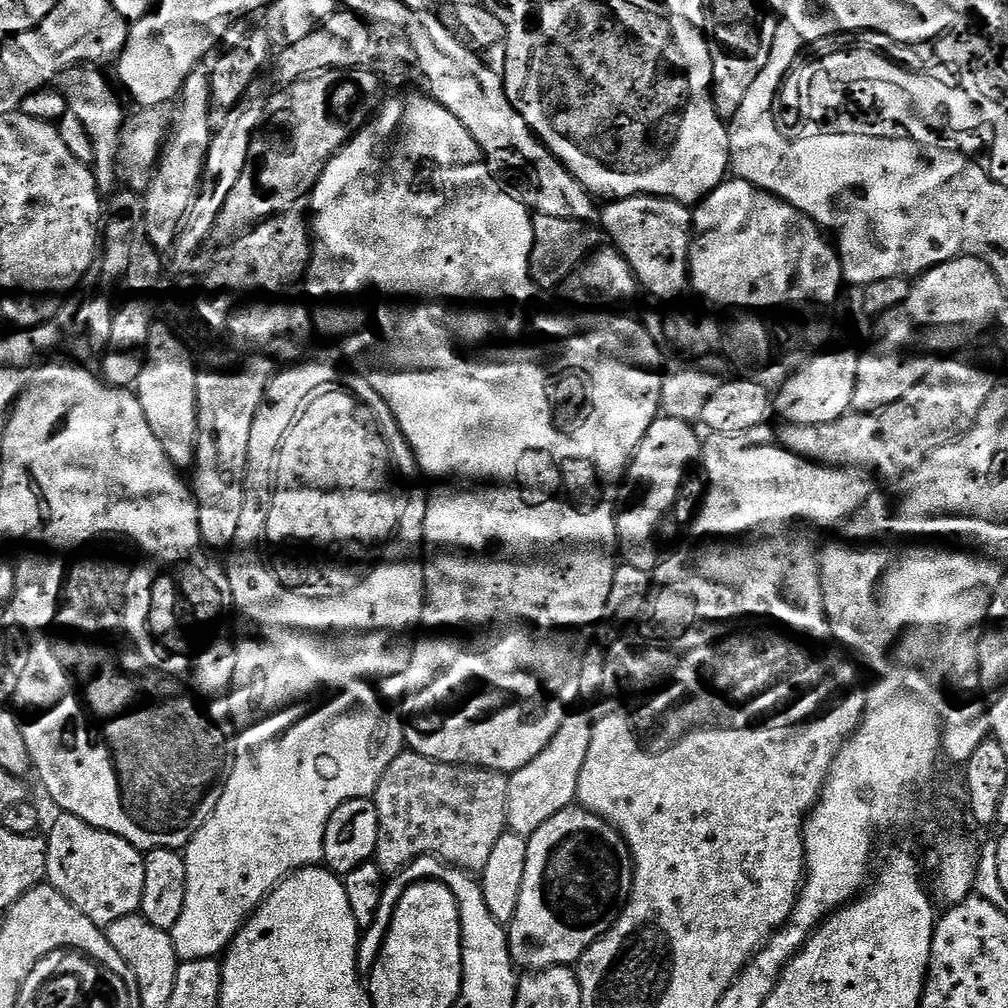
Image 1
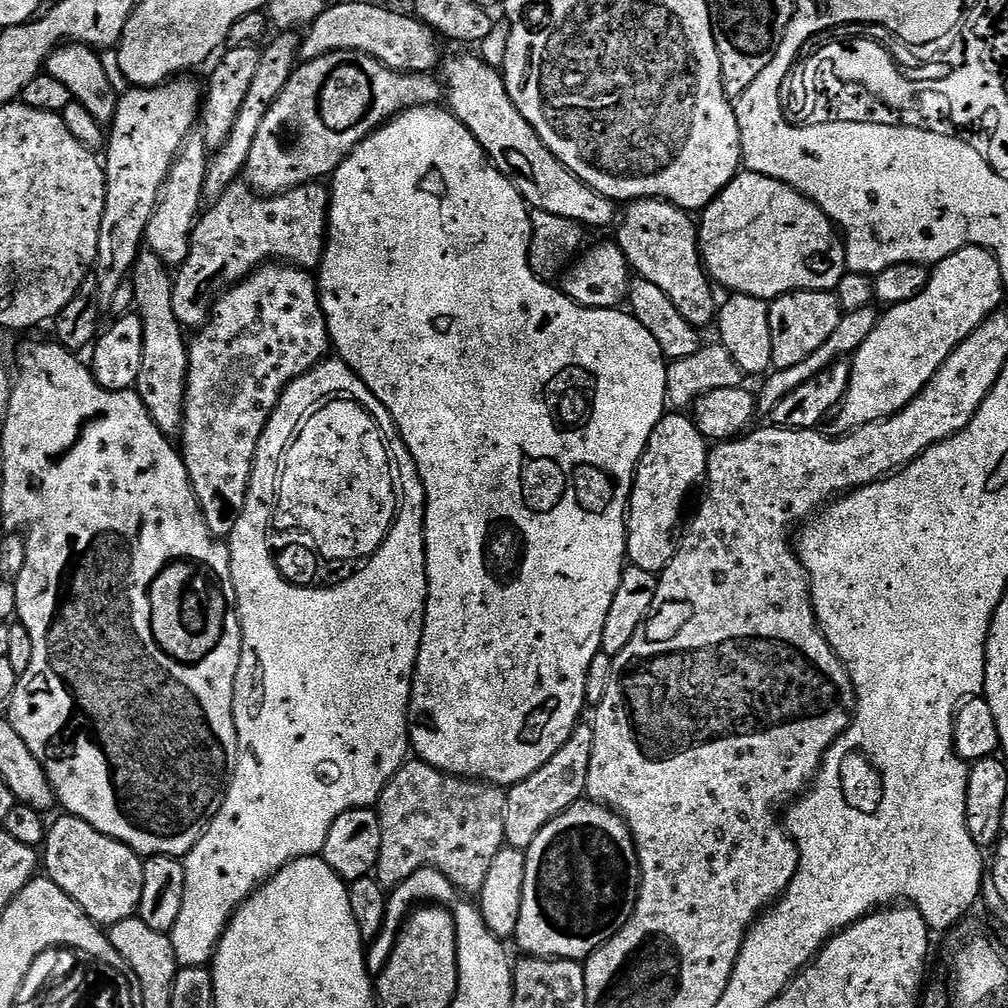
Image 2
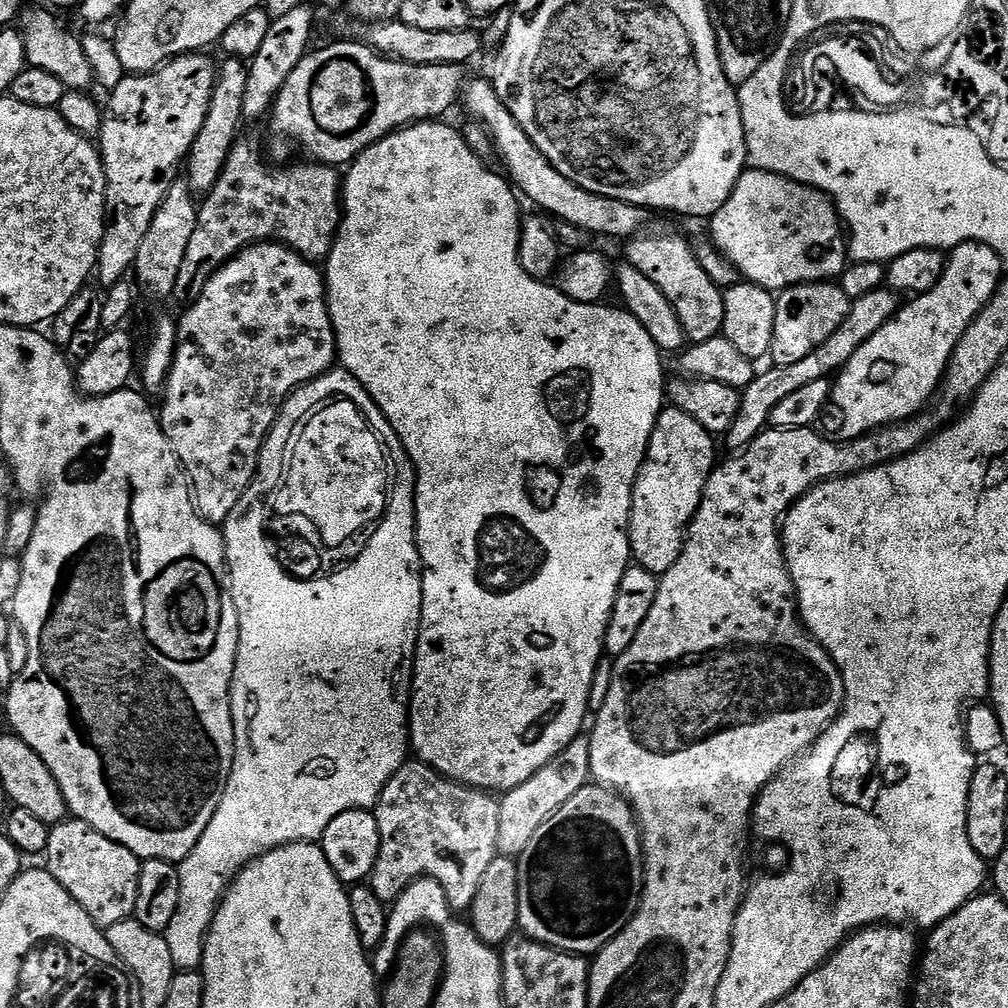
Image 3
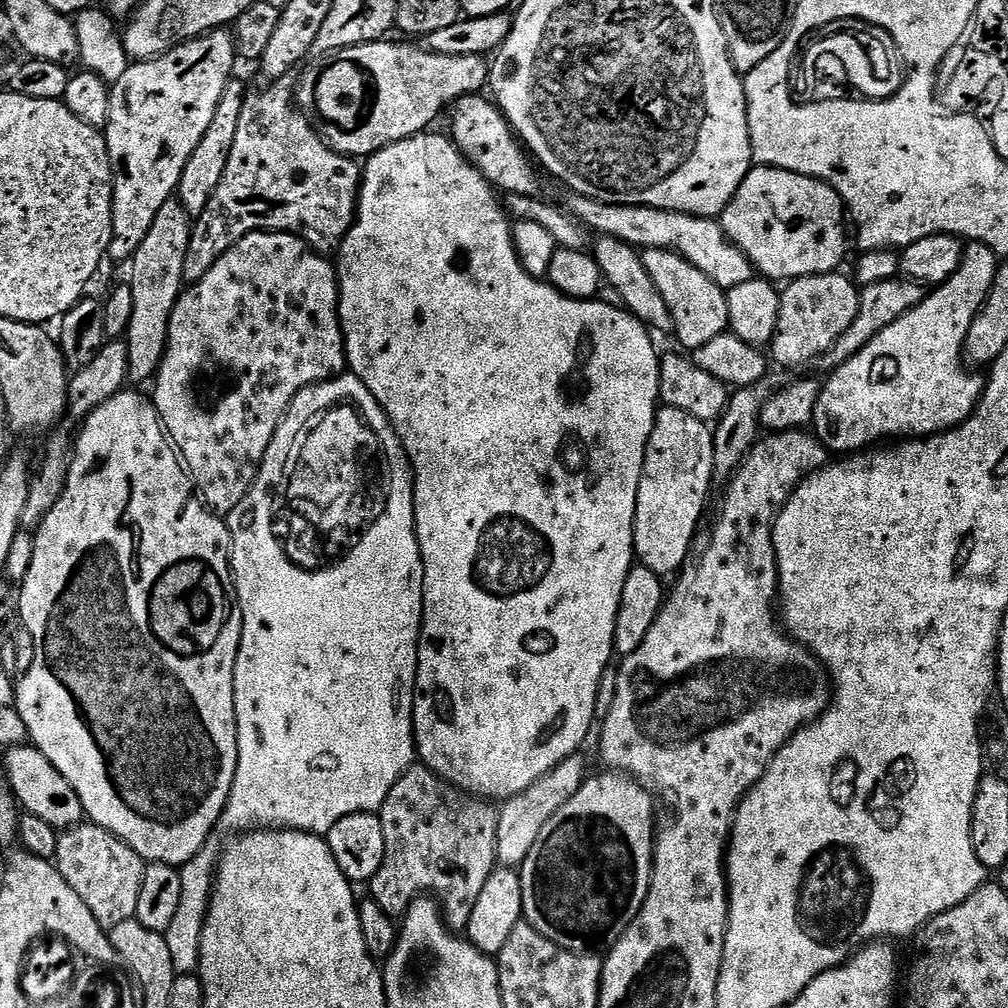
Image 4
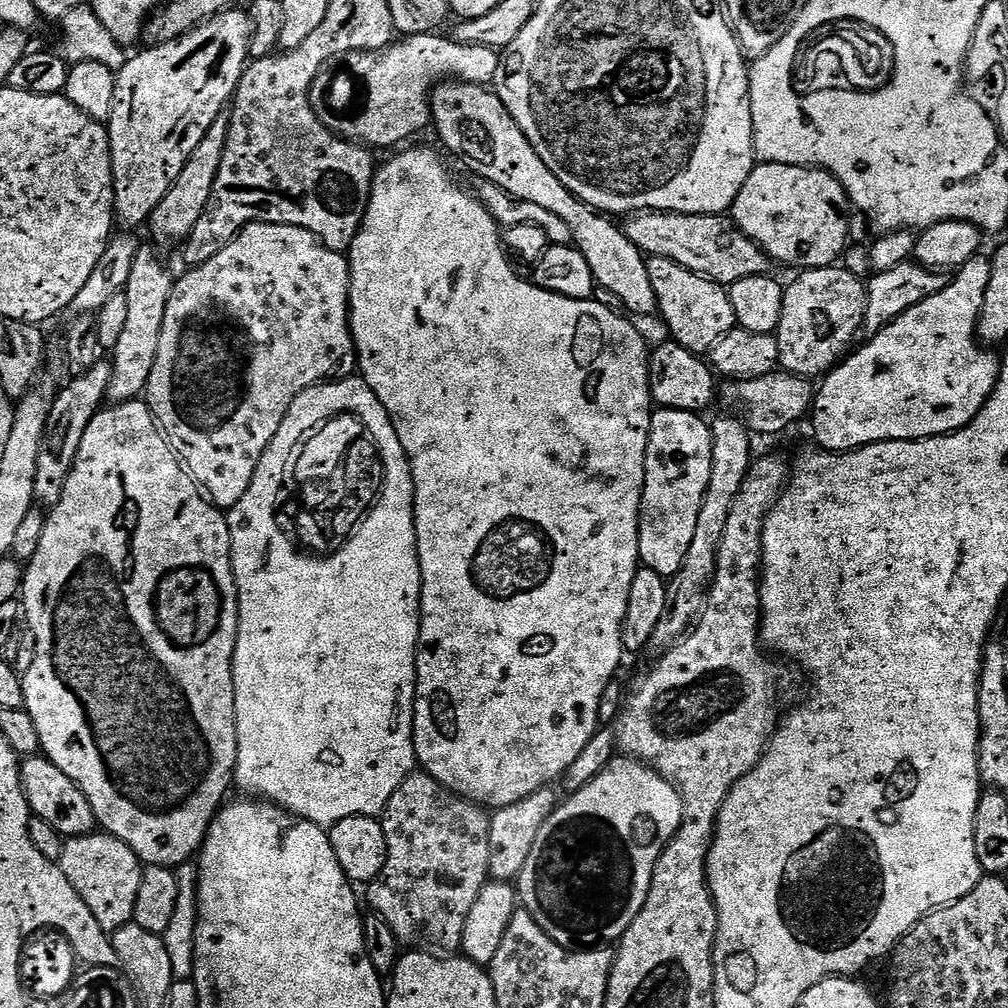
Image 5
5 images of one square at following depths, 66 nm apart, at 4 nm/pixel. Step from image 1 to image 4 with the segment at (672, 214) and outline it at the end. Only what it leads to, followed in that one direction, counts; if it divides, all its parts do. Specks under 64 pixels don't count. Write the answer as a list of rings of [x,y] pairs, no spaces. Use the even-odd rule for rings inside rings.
[[[649,248],[643,253],[642,259],[646,266],[646,274],[658,286],[658,294],[662,294],[662,302],[666,302],[666,310],[672,319],[672,332],[680,339],[681,349],[695,350],[706,346],[718,338],[723,332],[729,331],[728,326],[728,297],[725,289],[720,288],[698,266],[686,262],[676,252]]]

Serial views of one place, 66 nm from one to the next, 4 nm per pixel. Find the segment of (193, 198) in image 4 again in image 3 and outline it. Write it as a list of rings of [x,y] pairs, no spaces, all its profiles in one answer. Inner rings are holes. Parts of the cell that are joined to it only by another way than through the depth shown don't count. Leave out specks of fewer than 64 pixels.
[[[228,58],[223,62],[225,64],[221,63],[218,68],[206,122],[202,122],[202,130],[198,130],[198,138],[194,138],[192,151],[186,157],[186,179],[189,188],[196,194],[211,192],[212,187],[218,182],[228,161],[228,155],[232,152],[232,147],[238,143],[239,136],[236,135],[240,132],[240,124],[245,123],[244,99],[246,98],[249,65],[235,58]]]

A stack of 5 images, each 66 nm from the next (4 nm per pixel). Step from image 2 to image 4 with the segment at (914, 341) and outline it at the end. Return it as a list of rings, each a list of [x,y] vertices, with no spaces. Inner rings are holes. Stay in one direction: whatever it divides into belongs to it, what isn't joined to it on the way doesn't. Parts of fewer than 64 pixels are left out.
[[[969,243],[964,249],[964,261],[946,283],[933,287],[923,302],[902,314],[902,318],[890,322],[890,326],[886,326],[886,330],[879,332],[870,346],[866,346],[866,350],[858,350],[850,362],[823,381],[811,427],[816,439],[829,453],[856,454],[875,445],[872,444],[875,440],[884,440],[887,436],[927,438],[946,432],[949,428],[957,428],[976,411],[984,394],[986,380],[983,375],[980,377],[967,372],[972,370],[966,367],[962,357],[970,322],[974,322],[978,310],[984,305],[984,299],[988,297],[990,267],[987,255],[989,253],[984,245]]]

